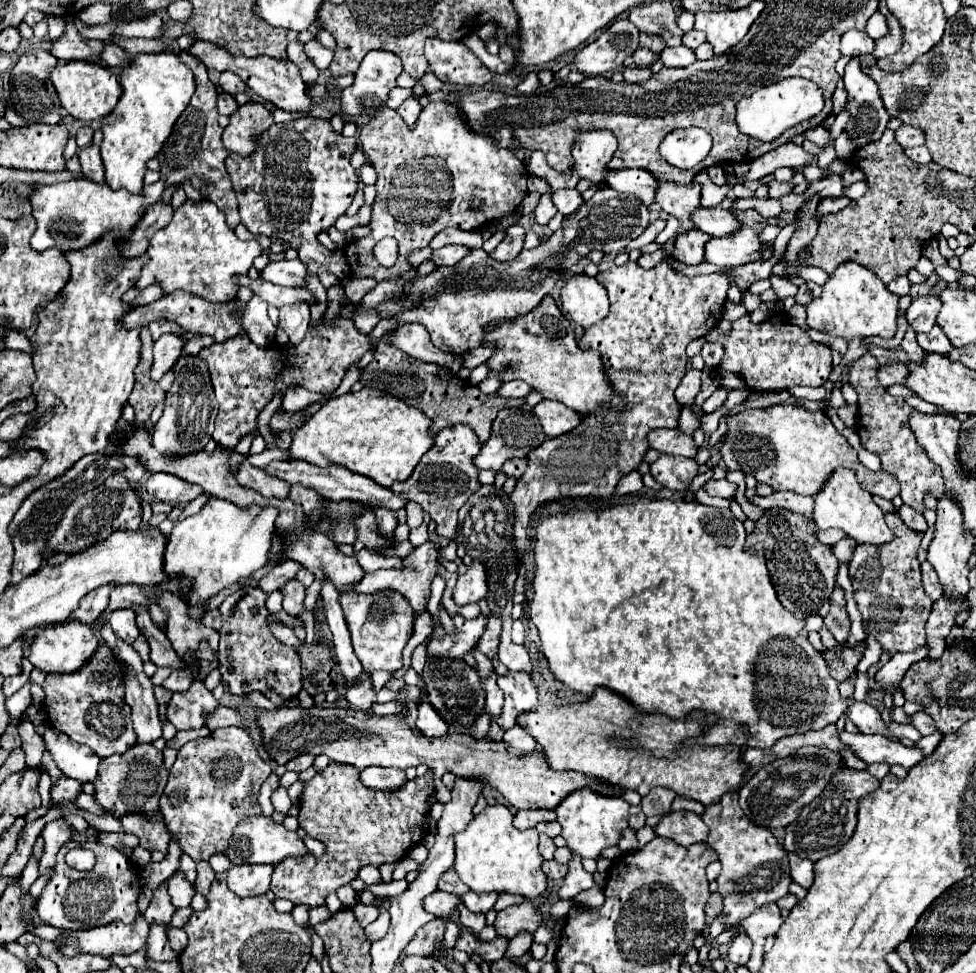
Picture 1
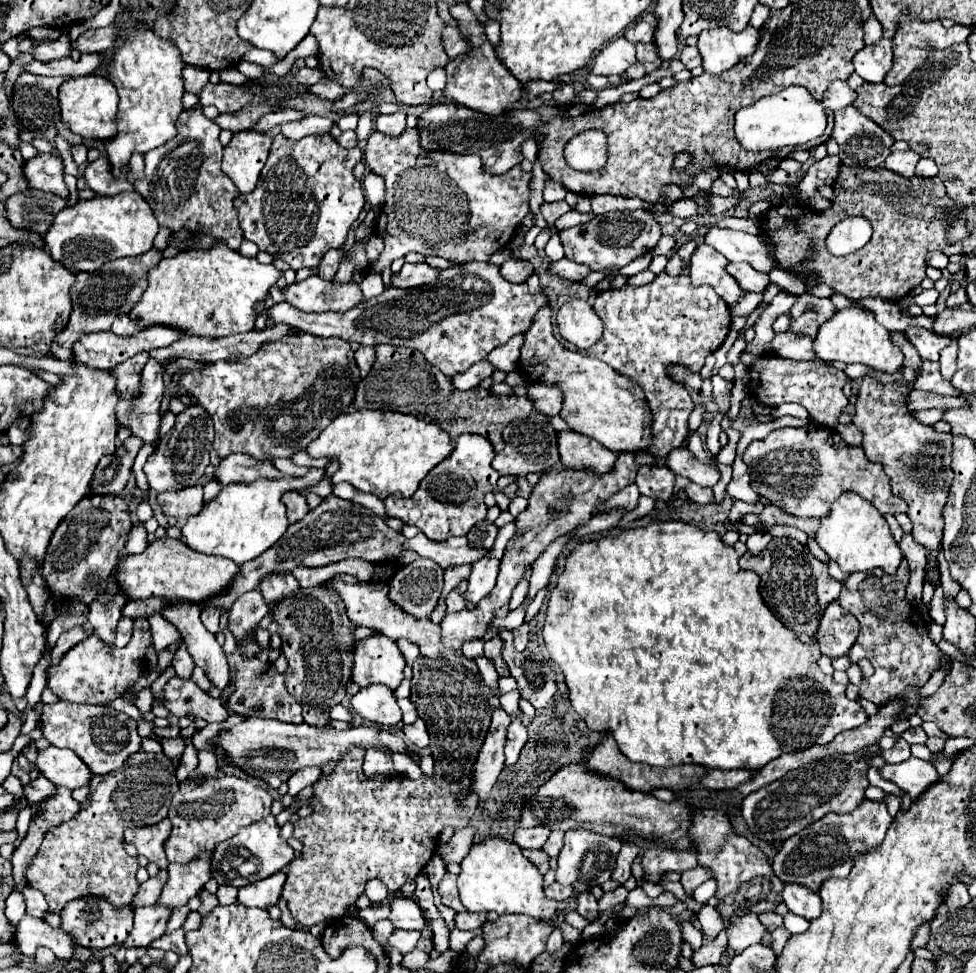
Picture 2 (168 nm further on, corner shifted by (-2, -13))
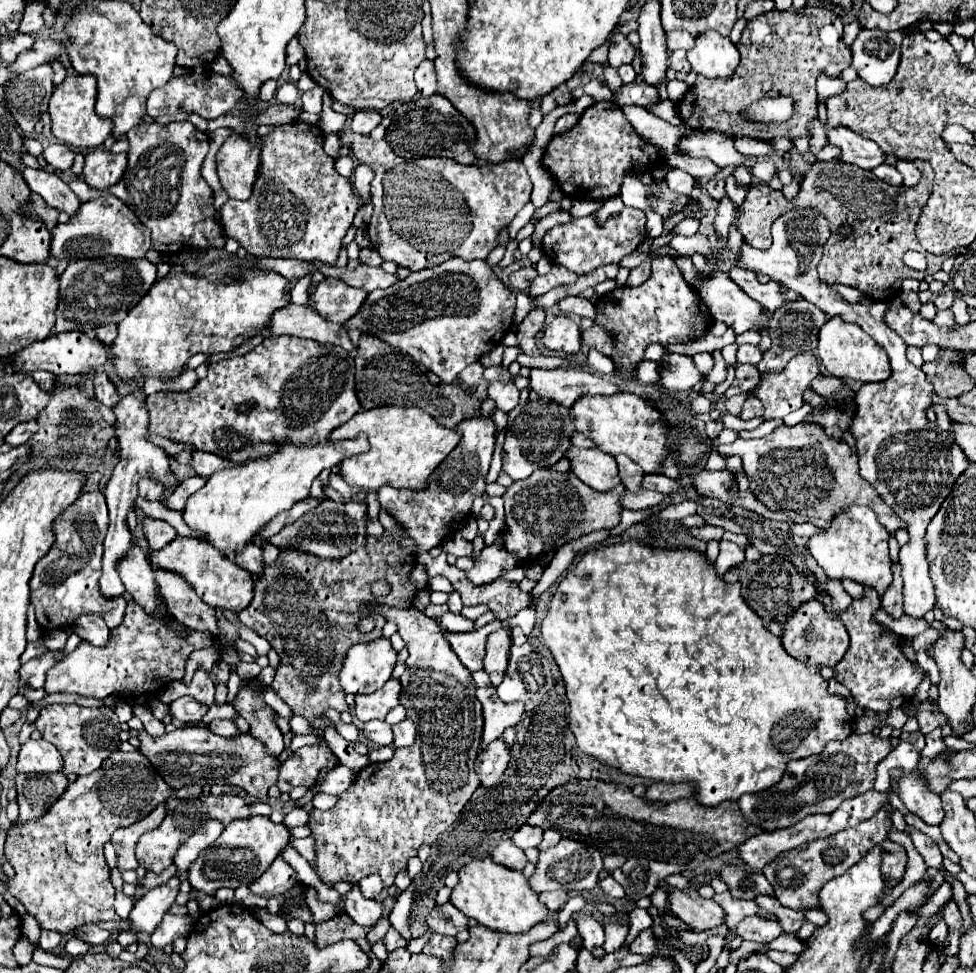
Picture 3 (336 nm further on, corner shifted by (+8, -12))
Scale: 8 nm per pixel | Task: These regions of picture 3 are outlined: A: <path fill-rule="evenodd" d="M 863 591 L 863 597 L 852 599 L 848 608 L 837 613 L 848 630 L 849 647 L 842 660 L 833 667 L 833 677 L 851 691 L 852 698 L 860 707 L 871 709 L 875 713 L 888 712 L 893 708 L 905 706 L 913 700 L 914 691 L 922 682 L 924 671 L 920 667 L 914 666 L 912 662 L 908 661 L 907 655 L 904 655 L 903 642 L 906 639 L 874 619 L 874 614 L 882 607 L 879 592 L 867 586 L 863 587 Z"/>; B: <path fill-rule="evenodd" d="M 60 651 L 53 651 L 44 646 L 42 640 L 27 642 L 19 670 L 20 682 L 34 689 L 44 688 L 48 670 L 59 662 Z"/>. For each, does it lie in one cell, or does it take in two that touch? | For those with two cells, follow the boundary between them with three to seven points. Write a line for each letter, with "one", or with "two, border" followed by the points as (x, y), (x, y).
A: one
B: two, border (48, 650), (34, 658), (21, 664)

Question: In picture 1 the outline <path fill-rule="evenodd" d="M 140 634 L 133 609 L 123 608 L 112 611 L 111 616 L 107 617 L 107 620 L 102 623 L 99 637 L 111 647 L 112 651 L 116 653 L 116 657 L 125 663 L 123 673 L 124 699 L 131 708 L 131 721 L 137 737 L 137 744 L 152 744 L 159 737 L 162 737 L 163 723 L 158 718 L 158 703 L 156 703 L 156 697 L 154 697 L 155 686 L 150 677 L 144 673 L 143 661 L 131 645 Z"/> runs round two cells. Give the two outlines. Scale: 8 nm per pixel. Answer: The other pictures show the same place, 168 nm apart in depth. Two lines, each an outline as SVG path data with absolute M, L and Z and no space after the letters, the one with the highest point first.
M131 608L116 609L112 611L111 616L107 617L107 620L117 638L124 640L125 643L134 643L141 634L137 627L135 613Z
M108 620L102 623L99 637L101 640L105 641L112 651L116 653L116 657L121 659L125 663L124 668L124 686L125 686L125 697L127 704L131 708L131 721L133 723L133 730L135 731L137 737L137 744L152 744L159 737L162 737L162 725L163 723L158 718L158 703L156 703L156 697L154 697L154 685L144 673L143 661L140 655L134 650L134 647L125 643L124 640L117 638L115 631L112 630Z

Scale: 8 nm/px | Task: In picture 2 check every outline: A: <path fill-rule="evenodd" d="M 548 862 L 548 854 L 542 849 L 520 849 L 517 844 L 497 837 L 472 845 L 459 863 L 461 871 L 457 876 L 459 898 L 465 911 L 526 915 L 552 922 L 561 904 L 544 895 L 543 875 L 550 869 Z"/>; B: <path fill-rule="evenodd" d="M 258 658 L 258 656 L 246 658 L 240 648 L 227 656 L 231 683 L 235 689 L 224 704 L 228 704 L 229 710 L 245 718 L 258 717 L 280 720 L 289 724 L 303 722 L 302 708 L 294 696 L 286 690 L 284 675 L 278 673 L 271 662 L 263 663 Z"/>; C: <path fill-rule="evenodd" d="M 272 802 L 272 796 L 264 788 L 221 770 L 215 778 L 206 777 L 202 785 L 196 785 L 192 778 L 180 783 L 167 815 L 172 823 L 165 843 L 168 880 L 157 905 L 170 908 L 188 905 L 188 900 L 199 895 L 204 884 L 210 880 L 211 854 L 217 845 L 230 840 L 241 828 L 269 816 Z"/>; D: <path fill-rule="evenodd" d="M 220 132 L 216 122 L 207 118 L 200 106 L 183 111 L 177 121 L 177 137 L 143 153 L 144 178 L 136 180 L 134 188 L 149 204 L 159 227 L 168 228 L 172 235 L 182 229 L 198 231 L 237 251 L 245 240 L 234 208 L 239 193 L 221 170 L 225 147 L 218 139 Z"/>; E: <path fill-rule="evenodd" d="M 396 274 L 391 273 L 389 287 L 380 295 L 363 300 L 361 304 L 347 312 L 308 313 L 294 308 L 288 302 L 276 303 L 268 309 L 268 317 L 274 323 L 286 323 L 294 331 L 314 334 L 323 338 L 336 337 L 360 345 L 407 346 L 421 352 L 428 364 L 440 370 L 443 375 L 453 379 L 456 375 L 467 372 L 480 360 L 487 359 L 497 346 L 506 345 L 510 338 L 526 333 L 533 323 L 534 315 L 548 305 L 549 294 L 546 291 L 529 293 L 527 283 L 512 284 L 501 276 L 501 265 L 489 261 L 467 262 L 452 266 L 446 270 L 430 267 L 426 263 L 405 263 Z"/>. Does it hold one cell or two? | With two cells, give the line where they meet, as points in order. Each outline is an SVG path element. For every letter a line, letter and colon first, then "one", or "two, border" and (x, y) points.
A: two, border (523, 849), (522, 854), (543, 874)
B: one
C: two, border (210, 854), (201, 853), (185, 863), (169, 864)
D: one
E: two, border (441, 270), (433, 282), (427, 282), (422, 286), (409, 288), (390, 286)

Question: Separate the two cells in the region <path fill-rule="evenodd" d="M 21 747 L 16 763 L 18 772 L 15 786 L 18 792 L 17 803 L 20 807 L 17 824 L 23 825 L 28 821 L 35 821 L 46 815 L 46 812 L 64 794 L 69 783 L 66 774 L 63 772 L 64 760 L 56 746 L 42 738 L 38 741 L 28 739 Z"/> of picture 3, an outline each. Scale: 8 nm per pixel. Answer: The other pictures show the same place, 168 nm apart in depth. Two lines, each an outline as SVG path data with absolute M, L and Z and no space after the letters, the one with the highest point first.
M44 738L34 741L28 739L21 745L16 763L17 773L57 774L63 772L64 760L52 743Z
M64 772L57 774L17 773L15 783L18 792L17 803L20 807L17 824L20 825L46 815L46 812L64 794L69 784Z

